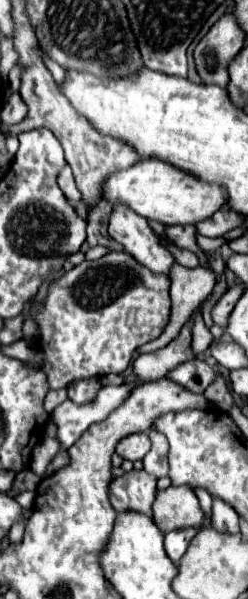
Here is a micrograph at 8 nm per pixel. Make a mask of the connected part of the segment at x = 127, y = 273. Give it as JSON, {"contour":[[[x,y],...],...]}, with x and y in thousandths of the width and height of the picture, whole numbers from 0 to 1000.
{"contour":[[[492,419],[435,422],[387,436],[331,436],[194,479],[194,492],[153,519],[137,519],[137,499],[105,503],[89,523],[153,543],[169,579],[169,603],[113,603],[105,609],[169,619],[194,629],[194,649],[210,653],[266,649],[323,633],[492,623],[516,613],[540,586],[661,553],[685,533],[685,492],[661,492],[677,482],[677,466],[645,466],[645,459],[581,452],[581,446],[556,446],[556,439]]]}

